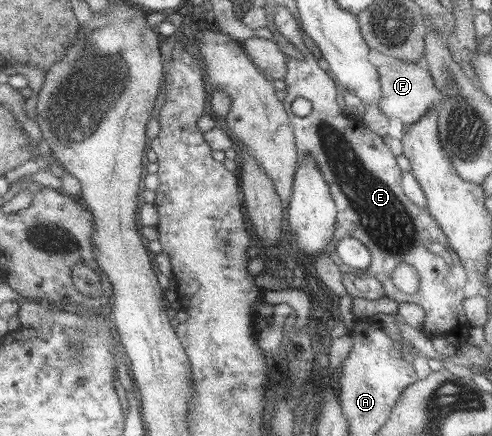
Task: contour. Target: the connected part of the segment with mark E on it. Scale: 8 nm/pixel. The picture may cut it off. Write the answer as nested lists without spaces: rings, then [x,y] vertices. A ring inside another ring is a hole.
[[[302,39],[300,50],[303,52],[300,60],[288,56],[289,69],[284,80],[287,96],[283,101],[295,128],[300,161],[308,157],[318,161],[318,167],[328,182],[331,198],[335,202],[335,232],[327,248],[328,256],[340,264],[336,245],[344,238],[356,238],[371,254],[366,272],[378,279],[385,296],[394,302],[402,299],[420,306],[425,314],[422,330],[425,336],[430,340],[443,338],[452,346],[460,348],[466,343],[471,328],[462,308],[465,298],[463,288],[466,284],[463,264],[452,249],[449,249],[447,257],[442,257],[424,248],[426,241],[439,242],[449,248],[448,240],[425,207],[412,204],[403,194],[400,187],[402,172],[396,164],[395,156],[382,141],[382,136],[366,128],[360,118],[342,114],[334,98],[336,94],[328,94],[328,82],[334,86],[334,92],[337,91],[334,79],[328,76],[327,70],[320,68],[318,59]],[[296,98],[306,98],[311,102],[312,111],[308,115],[300,117],[292,112],[292,102]],[[400,263],[409,264],[418,273],[420,285],[414,295],[402,296],[392,284],[392,271]]]

